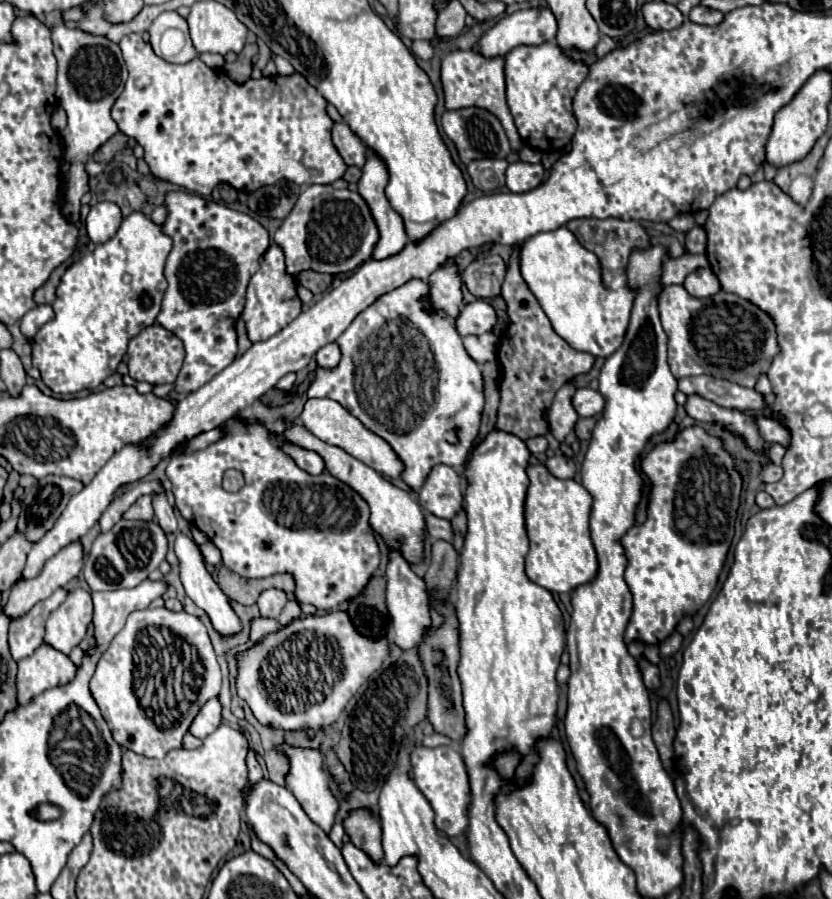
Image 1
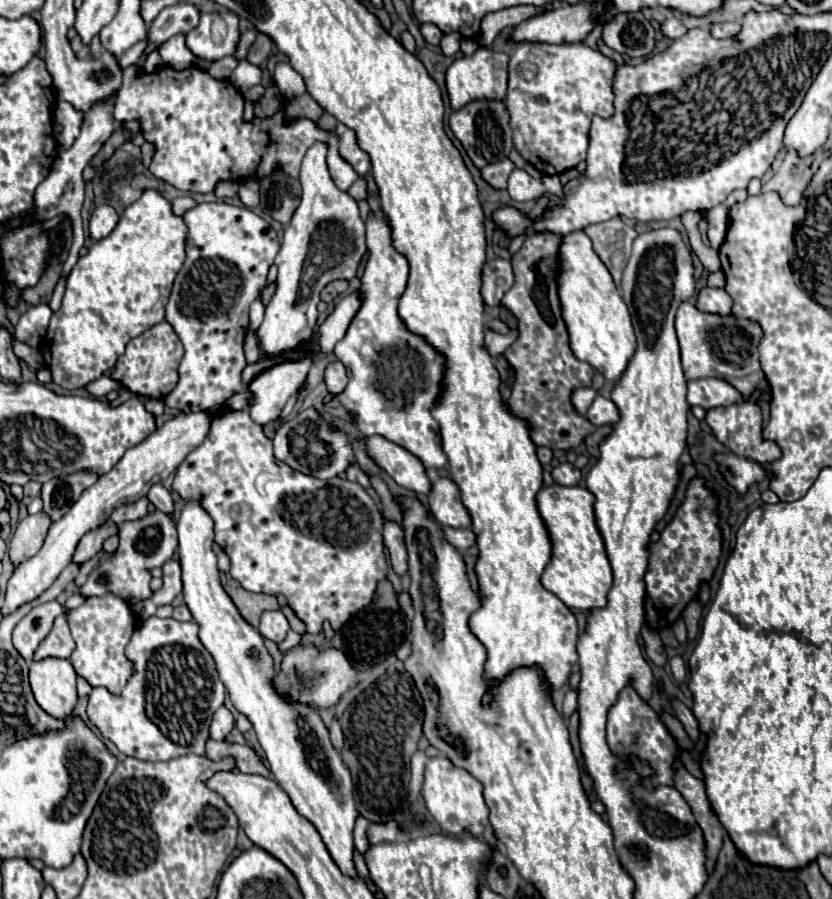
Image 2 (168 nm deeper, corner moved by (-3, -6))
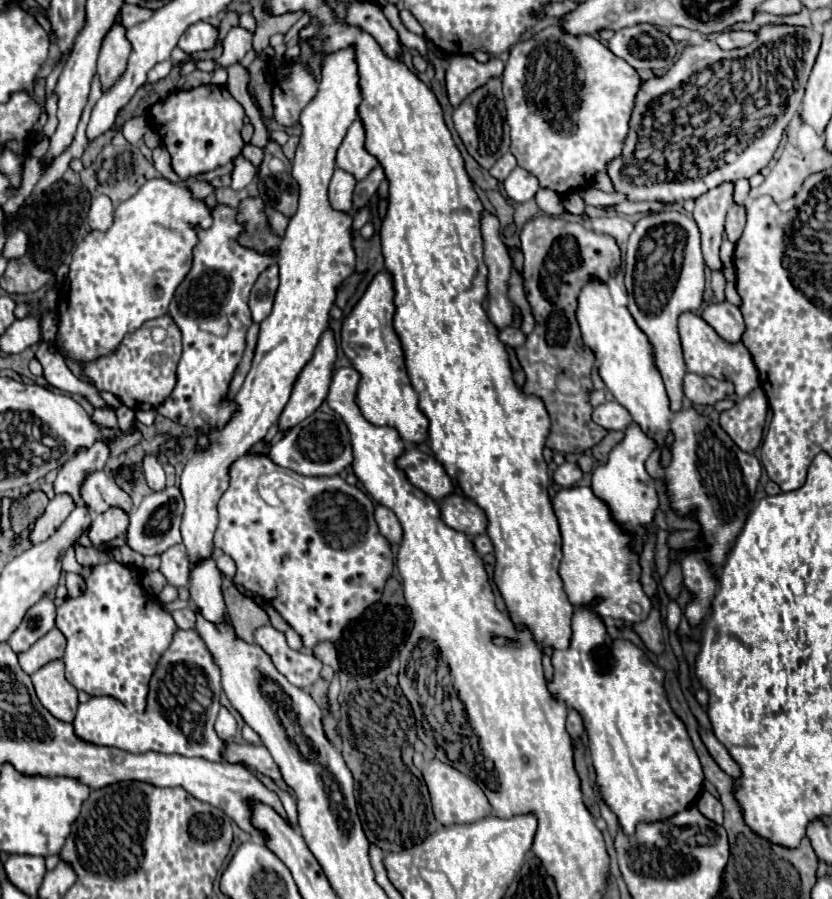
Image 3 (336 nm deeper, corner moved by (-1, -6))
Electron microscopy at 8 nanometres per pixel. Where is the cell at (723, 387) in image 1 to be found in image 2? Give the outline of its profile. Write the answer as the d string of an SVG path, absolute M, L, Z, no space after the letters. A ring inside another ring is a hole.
M703 378L703 380L691 380L687 402L691 406L701 408L717 408L717 406L731 406L741 402L741 394L737 388L727 384L719 378Z

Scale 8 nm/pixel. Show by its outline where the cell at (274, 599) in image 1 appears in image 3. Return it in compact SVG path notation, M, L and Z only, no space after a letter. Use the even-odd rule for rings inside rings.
M271 624L255 632L255 642L269 654L275 668L297 688L307 688L321 678L321 660L309 652L295 652L287 646L283 632L275 630Z

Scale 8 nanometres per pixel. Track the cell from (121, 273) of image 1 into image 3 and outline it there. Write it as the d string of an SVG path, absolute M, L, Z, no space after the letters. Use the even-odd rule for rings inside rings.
M167 178L147 180L135 196L115 208L113 224L107 232L89 232L73 252L66 280L69 286L59 294L59 334L57 346L75 362L95 360L115 352L125 334L139 330L147 320L167 314L167 306L181 280L193 264L193 248L197 246L197 230L209 228L213 222L211 210L203 200L195 200L187 186L169 182Z

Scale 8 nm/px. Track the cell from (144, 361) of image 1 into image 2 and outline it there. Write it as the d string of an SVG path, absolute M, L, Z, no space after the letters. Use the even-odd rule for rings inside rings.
M159 322L127 344L127 350L117 360L111 378L119 380L127 390L135 394L149 396L149 398L165 398L179 382L177 368L181 358L183 358L183 344L177 338L175 330L167 322Z

